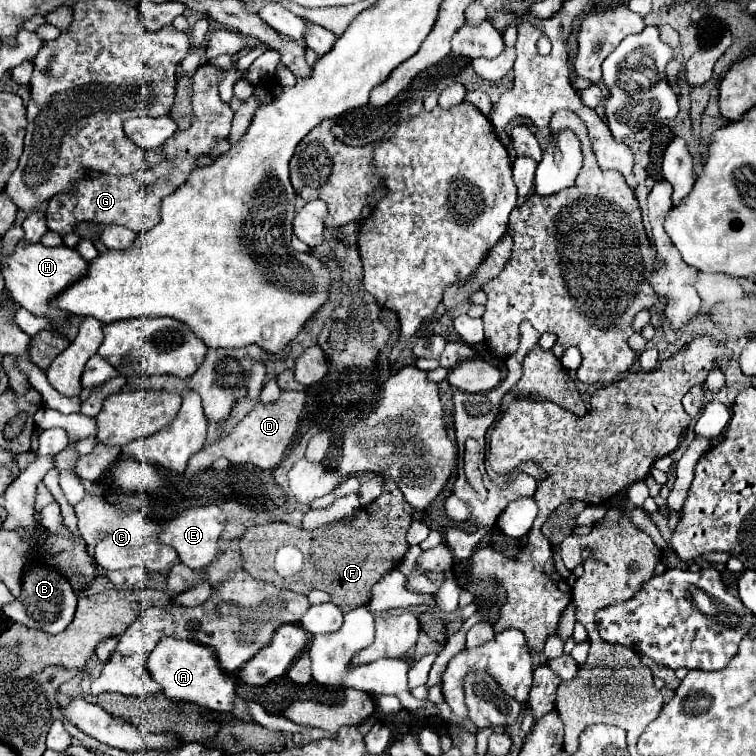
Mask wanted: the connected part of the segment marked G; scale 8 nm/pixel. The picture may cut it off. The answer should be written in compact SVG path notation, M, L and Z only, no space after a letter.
M209 63L201 65L191 79L191 127L185 131L175 131L161 147L165 151L165 159L155 167L145 171L137 171L131 175L109 175L95 173L79 181L79 197L77 195L57 195L49 201L47 207L47 227L57 231L59 235L73 231L77 221L95 221L95 223L117 223L125 225L131 231L145 233L147 229L159 223L159 207L161 199L171 195L187 175L197 167L195 159L199 155L207 155L217 139L227 139L233 119L233 109L219 97L217 83L223 71Z

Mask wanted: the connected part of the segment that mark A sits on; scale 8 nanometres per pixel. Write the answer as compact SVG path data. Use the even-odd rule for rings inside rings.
M163 637L149 657L149 671L163 687L165 697L193 701L213 711L231 711L235 699L235 681L219 667L211 649L175 637Z

